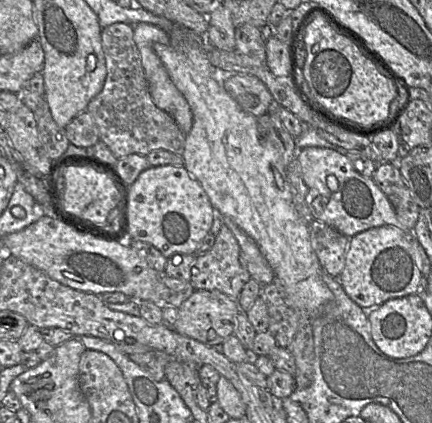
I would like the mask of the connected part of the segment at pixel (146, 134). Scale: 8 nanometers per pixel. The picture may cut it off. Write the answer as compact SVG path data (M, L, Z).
M114 23L101 32L107 76L101 92L87 105L106 144L116 159L130 154L148 155L163 149L181 156L185 135L171 115L158 108L150 95L141 56L134 41L134 26Z

